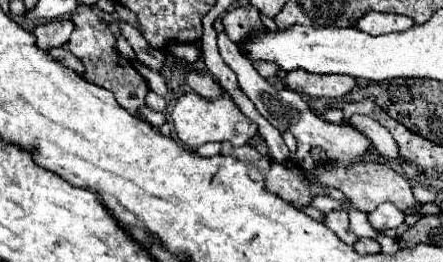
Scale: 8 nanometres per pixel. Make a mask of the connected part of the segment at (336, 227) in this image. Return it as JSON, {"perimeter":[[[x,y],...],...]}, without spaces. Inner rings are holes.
{"perimeter":[[[330,212],[330,214],[326,216],[324,224],[326,224],[332,232],[336,232],[336,236],[338,236],[342,242],[346,242],[348,246],[354,246],[354,242],[358,242],[358,236],[352,234],[350,228],[348,228],[348,214],[346,214],[346,212]]]}

